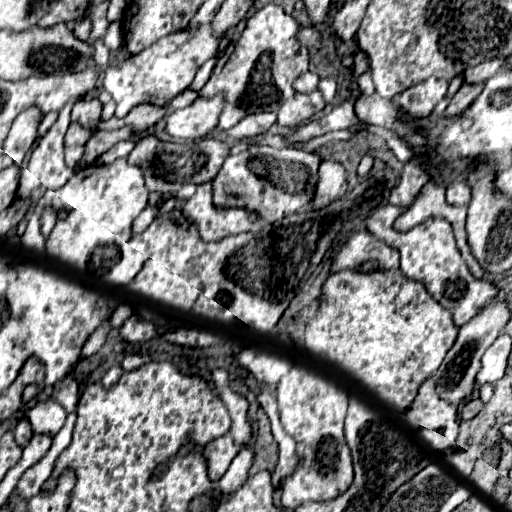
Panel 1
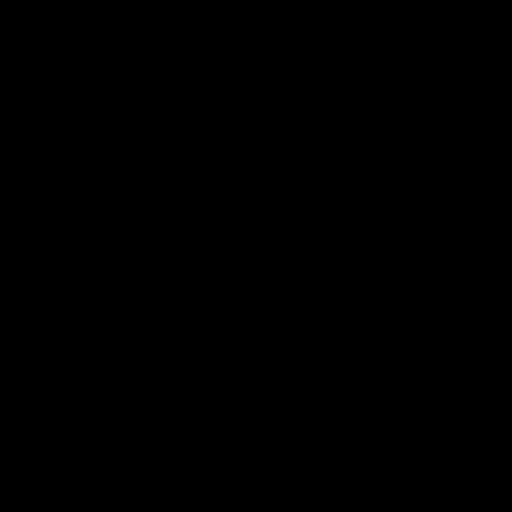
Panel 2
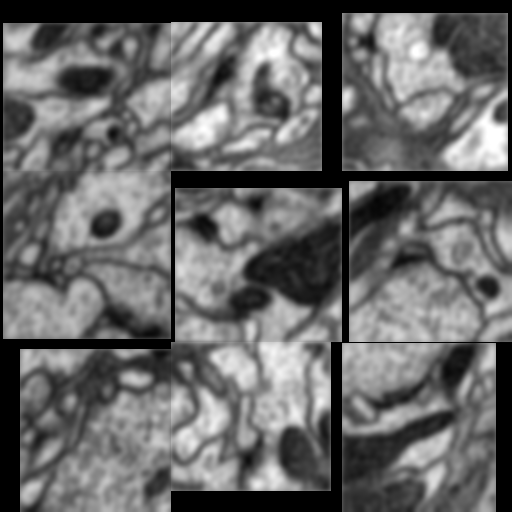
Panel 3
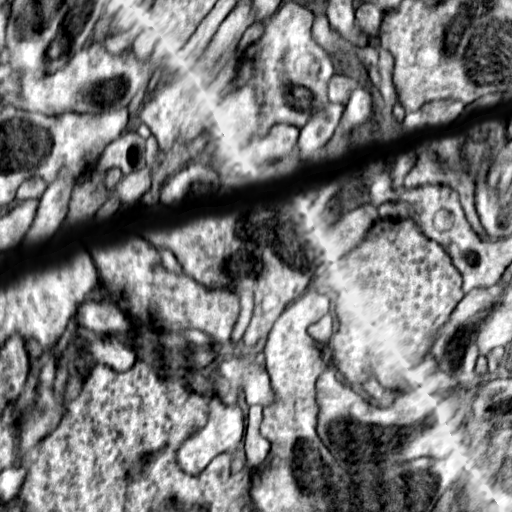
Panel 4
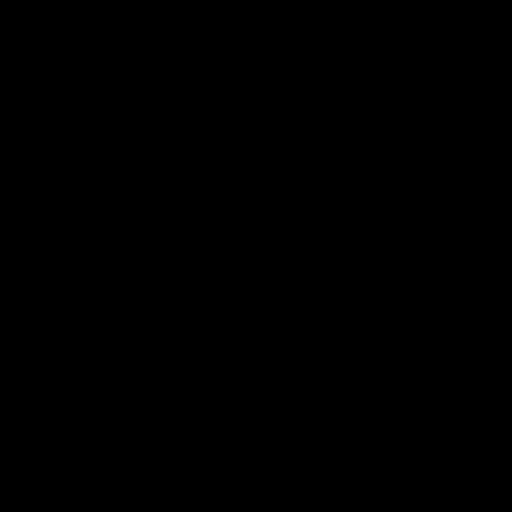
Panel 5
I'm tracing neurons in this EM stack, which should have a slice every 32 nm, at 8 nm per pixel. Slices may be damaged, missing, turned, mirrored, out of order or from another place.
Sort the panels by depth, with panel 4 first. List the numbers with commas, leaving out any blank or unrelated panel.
4, 3, 1

